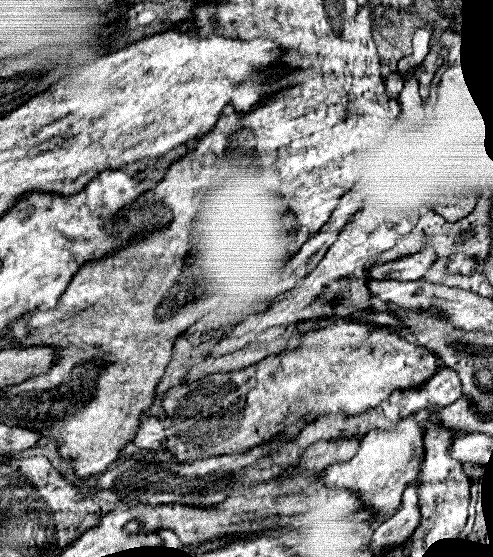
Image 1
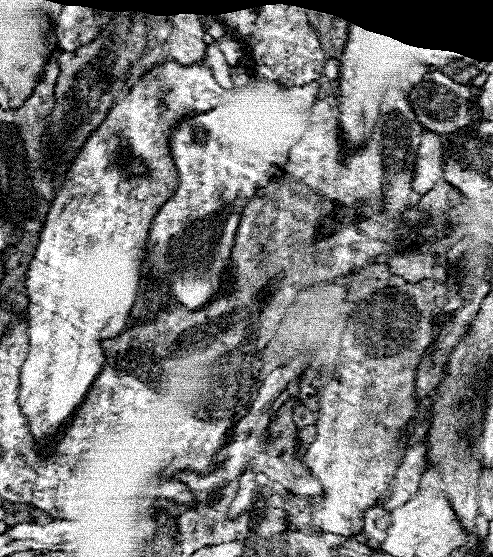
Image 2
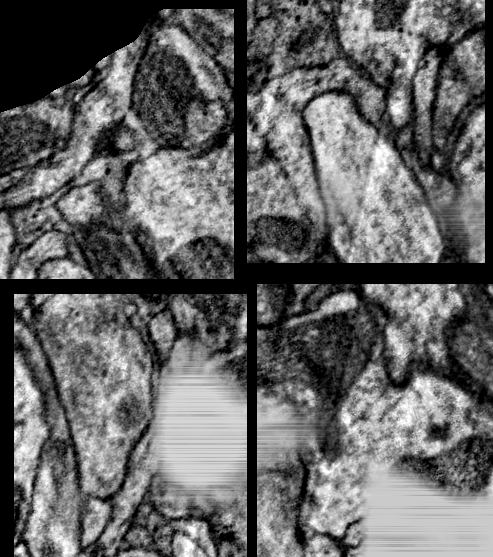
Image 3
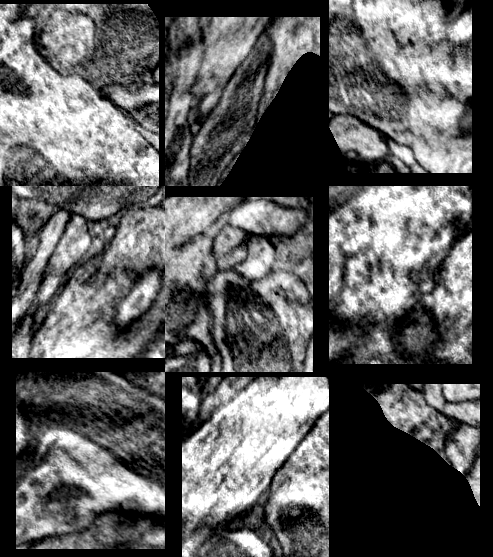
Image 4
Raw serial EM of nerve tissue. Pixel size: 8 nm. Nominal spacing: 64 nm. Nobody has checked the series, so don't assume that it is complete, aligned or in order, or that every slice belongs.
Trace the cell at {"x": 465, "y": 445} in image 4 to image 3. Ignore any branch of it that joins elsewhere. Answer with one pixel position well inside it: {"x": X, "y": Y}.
{"x": 325, "y": 555}

